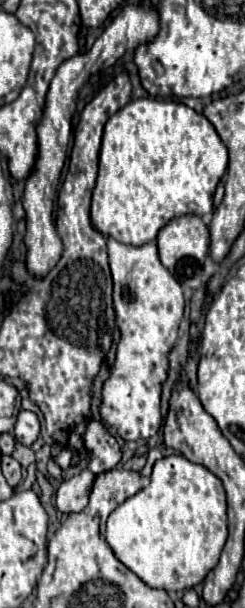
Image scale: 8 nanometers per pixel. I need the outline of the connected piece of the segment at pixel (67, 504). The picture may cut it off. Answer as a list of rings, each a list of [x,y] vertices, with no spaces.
[[[84,468],[80,474],[72,476],[70,480],[64,480],[56,490],[56,508],[62,514],[84,510],[88,504],[92,482],[94,474],[88,468]]]

